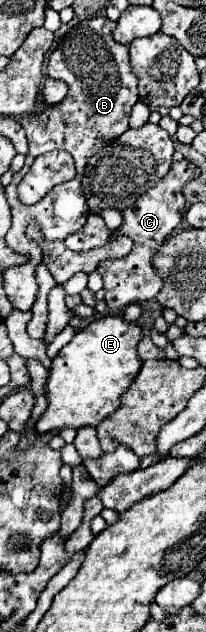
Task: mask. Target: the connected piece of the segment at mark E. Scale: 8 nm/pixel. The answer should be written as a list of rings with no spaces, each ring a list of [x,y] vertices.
[[[120,315],[96,319],[74,339],[60,349],[52,359],[46,379],[48,407],[36,423],[36,433],[62,431],[64,427],[96,427],[104,417],[112,415],[120,405],[120,395],[128,389],[140,371],[136,345],[142,339],[142,329],[136,323],[126,323]]]

